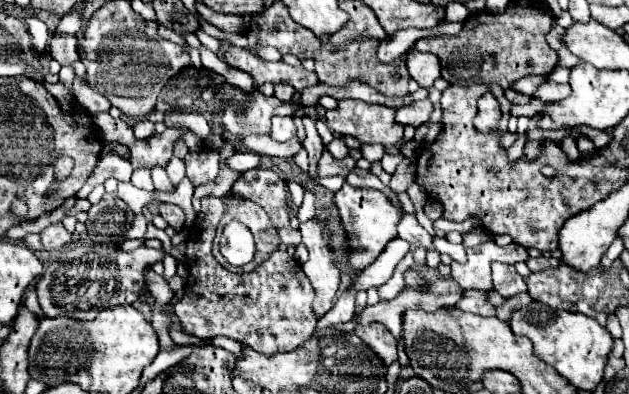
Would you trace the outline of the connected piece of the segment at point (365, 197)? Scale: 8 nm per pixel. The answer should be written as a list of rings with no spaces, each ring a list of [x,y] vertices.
[[[344,184],[342,190],[336,192],[334,202],[340,210],[342,224],[348,232],[348,240],[352,246],[348,266],[354,270],[362,270],[370,266],[382,254],[386,244],[398,236],[396,226],[402,220],[402,210],[396,204],[392,204],[392,200],[384,192],[372,188],[354,188],[350,184]]]

